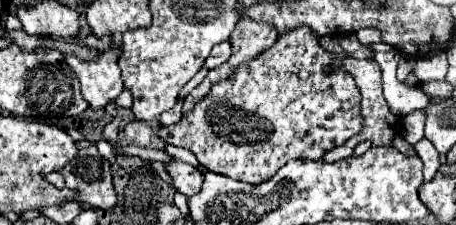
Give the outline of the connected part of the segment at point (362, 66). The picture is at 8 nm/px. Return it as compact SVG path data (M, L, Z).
M346 57L340 61L340 67L350 73L356 81L356 87L362 95L362 117L364 117L364 129L360 135L352 137L350 141L346 141L340 149L334 149L334 151L326 151L326 155L322 157L324 161L340 161L340 159L346 159L352 155L352 149L360 143L360 141L370 141L372 145L384 145L384 147L392 147L392 141L394 137L400 133L402 129L402 119L398 115L394 115L388 105L386 105L386 99L382 95L382 79L380 79L380 67L378 63L372 59L372 61L366 61L366 59L352 59L352 57Z

